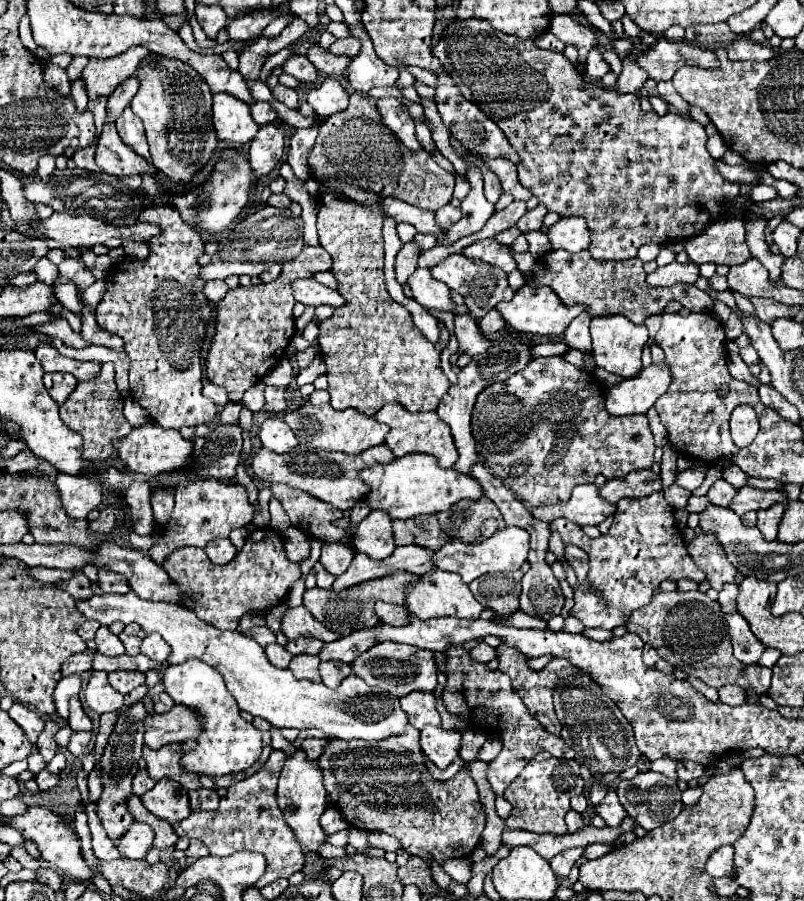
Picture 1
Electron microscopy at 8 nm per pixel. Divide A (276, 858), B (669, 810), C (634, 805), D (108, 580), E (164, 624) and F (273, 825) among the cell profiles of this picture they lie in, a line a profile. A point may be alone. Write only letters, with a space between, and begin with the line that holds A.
A F
B C
D
E

